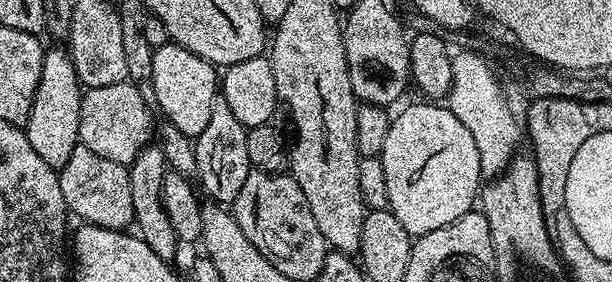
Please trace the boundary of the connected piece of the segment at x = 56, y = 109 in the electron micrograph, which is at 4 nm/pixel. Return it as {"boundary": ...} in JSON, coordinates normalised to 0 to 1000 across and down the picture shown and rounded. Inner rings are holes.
{"boundary":[[[85,160],[72,184],[69,273],[49,372],[49,415],[42,440],[42,475],[56,543],[75,571],[87,599],[96,599],[114,571],[114,543],[131,507],[129,387],[134,298],[124,270],[116,191],[103,163]],[[100,167],[100,170],[98,170]]]}

